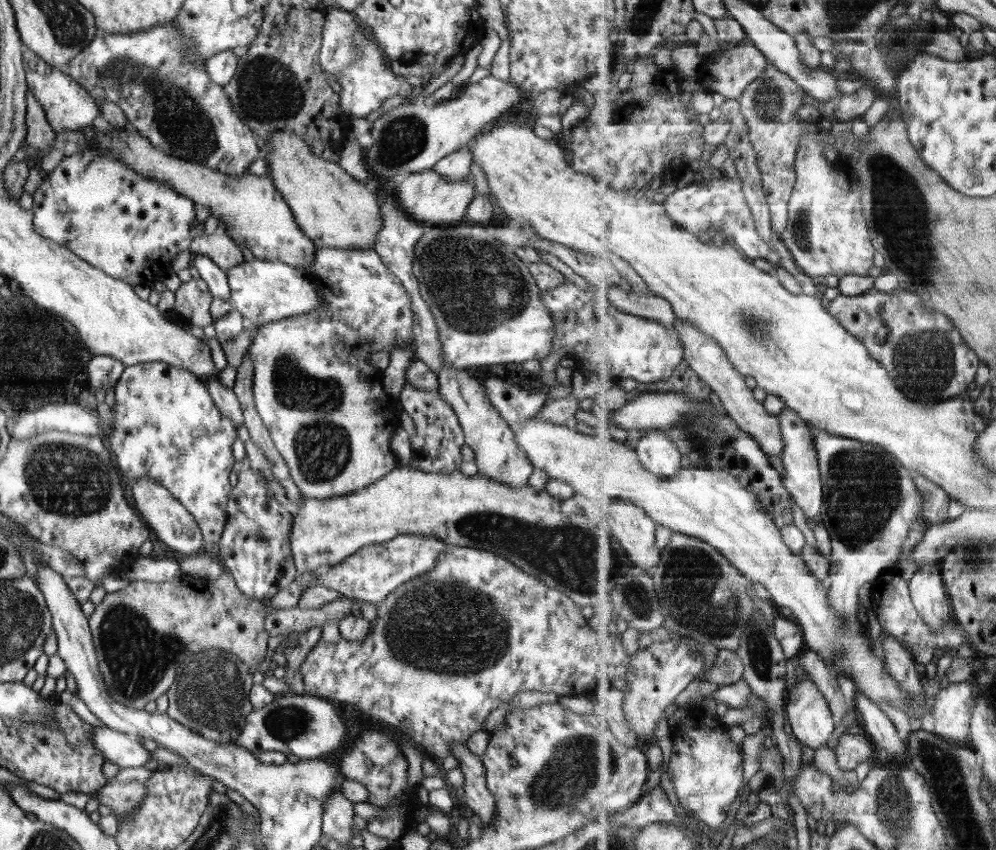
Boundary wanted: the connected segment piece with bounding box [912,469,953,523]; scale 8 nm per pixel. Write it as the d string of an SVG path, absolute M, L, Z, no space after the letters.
M912 469L912 475L915 476L916 483L919 484L919 488L924 491L924 497L926 497L922 514L927 518L927 522L950 522L952 520L950 504L953 497L950 492L918 470Z

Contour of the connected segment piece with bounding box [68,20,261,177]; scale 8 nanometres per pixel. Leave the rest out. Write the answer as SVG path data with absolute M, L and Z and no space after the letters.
M175 20L137 33L102 32L76 58L68 62L68 76L82 85L96 103L112 101L118 105L128 123L135 126L155 147L230 177L242 177L248 173L248 165L260 156L260 141L236 115L223 86L208 77L205 62L194 63L186 57L188 46L188 37L178 29Z

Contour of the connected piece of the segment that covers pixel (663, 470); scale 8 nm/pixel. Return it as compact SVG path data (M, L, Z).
M657 429L642 437L636 446L642 462L648 469L662 476L676 476L684 469L684 454L666 431Z

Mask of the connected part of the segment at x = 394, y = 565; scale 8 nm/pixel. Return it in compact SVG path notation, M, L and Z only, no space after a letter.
M400 534L392 540L365 546L344 558L340 563L332 566L324 564L317 570L316 582L318 586L326 586L330 590L336 590L340 596L378 605L404 582L434 569L436 557L442 551L446 551L446 547L448 545L442 540L436 540L434 536Z

